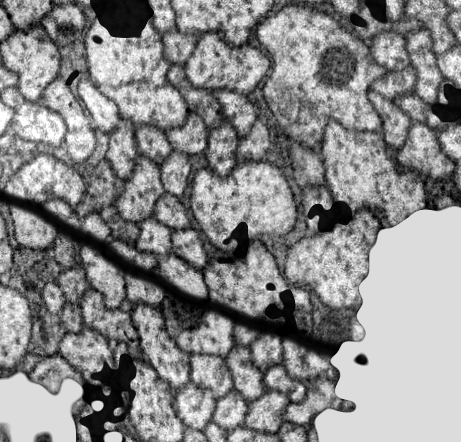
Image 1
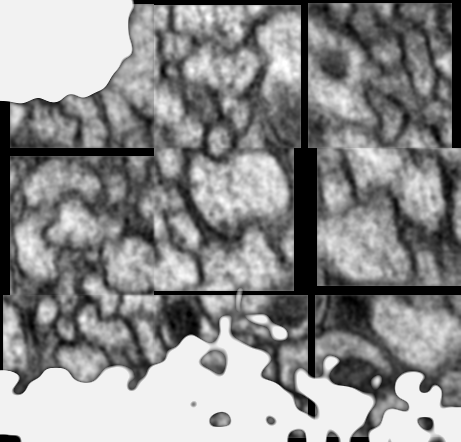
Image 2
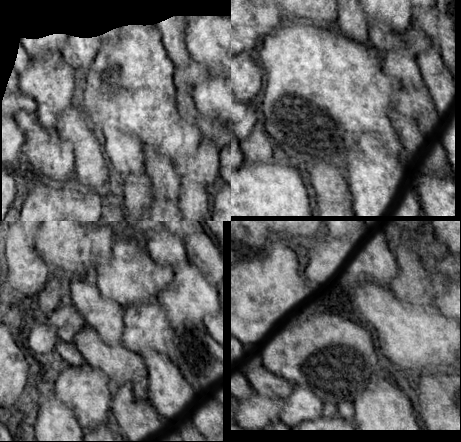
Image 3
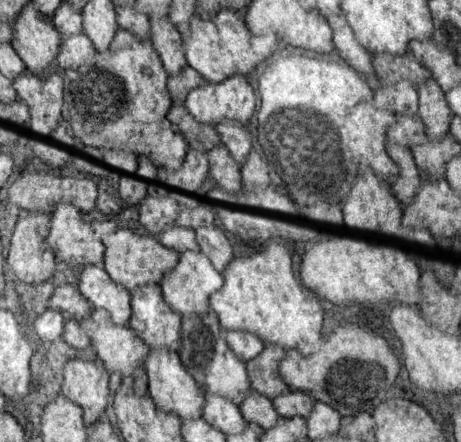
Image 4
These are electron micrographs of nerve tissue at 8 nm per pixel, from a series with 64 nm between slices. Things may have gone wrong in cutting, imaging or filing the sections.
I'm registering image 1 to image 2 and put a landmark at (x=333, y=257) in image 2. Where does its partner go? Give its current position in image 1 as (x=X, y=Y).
(x=316, y=286)

